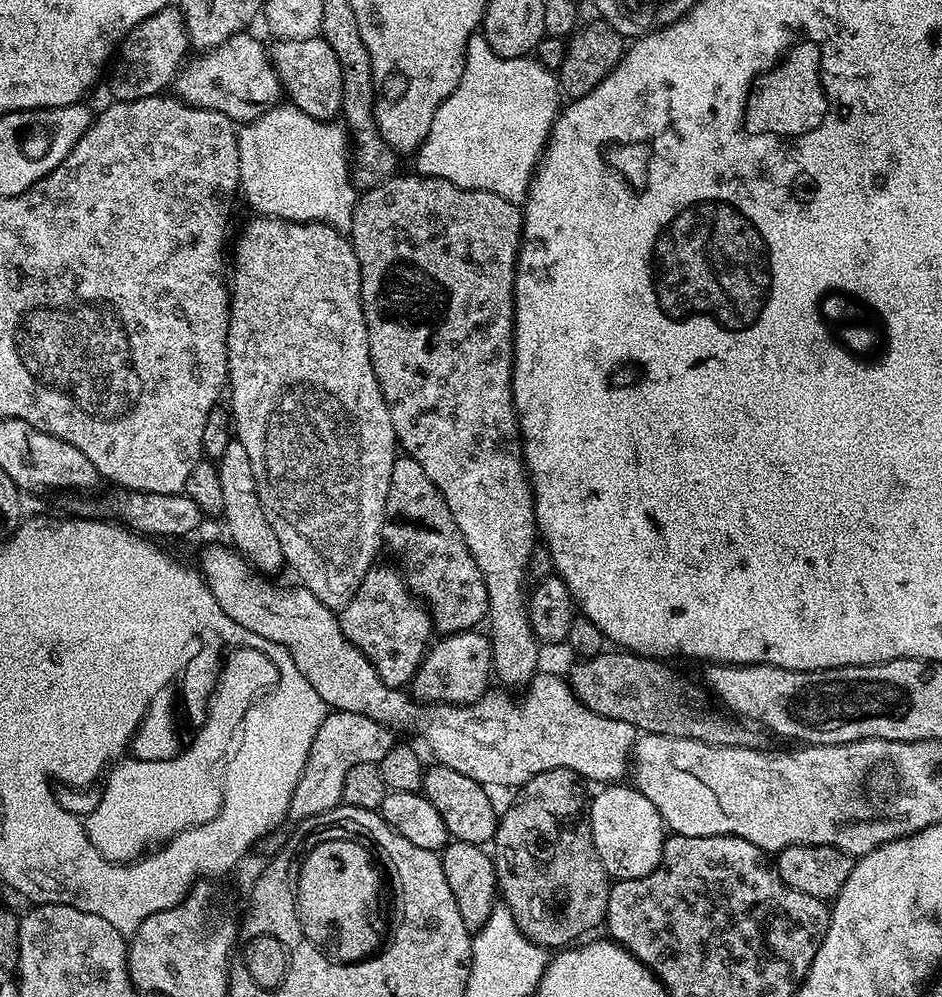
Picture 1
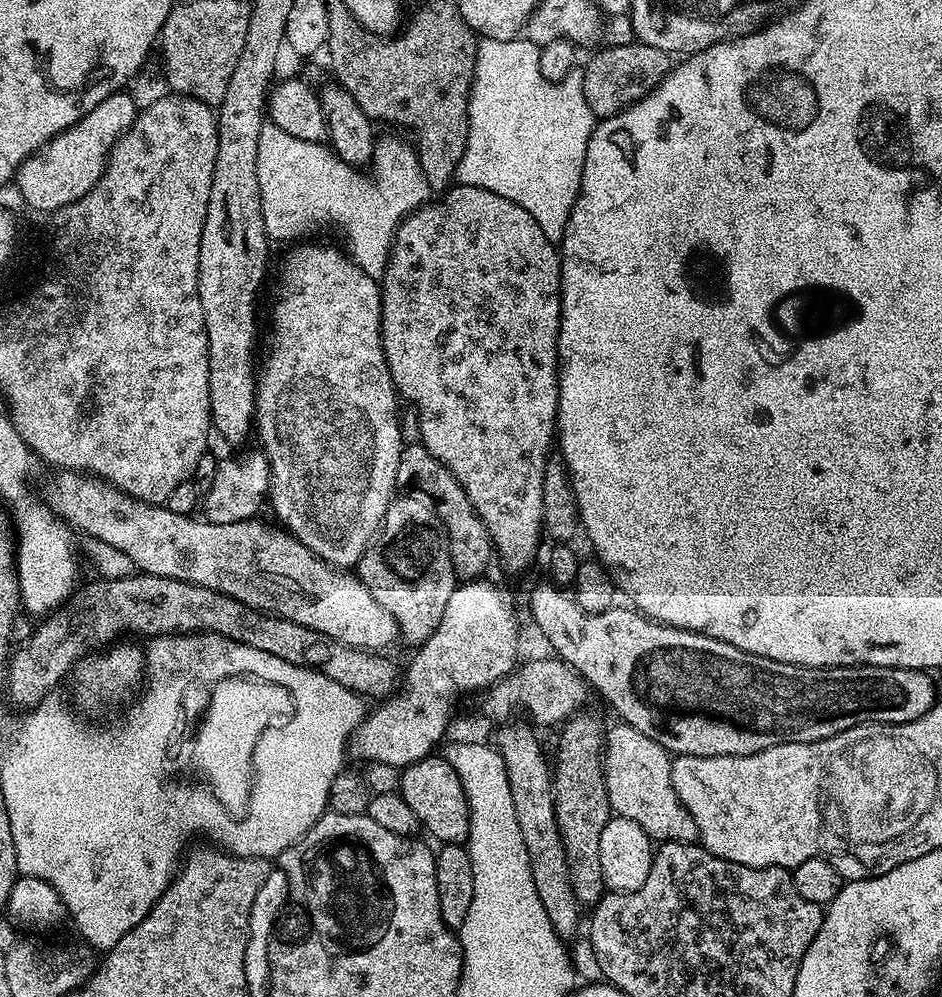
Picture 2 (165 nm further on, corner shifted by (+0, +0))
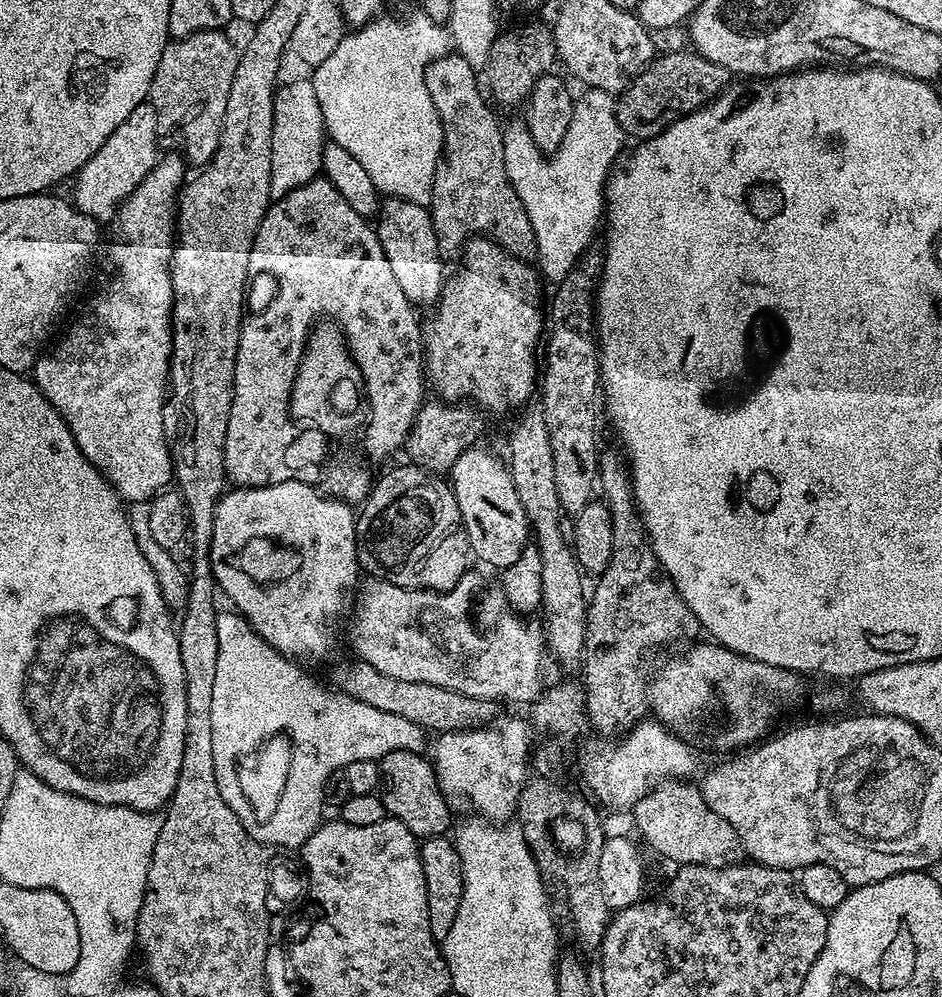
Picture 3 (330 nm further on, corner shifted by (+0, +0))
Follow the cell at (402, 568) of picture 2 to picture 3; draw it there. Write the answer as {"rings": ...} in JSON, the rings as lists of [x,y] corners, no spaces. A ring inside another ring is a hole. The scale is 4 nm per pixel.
{"rings":[[[411,462],[392,468],[373,483],[356,518],[356,559],[372,578],[387,578],[394,586],[428,588],[432,592],[449,592],[469,571],[468,535],[458,510],[452,485],[443,475],[427,472]]]}

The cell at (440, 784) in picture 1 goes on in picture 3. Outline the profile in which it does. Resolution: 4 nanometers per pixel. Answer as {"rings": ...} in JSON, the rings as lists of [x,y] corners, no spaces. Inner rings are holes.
{"rings":[[[394,750],[379,760],[380,787],[378,795],[384,803],[384,811],[391,819],[400,820],[406,830],[418,838],[443,836],[453,827],[452,808],[440,788],[436,766],[427,755],[410,750]]]}

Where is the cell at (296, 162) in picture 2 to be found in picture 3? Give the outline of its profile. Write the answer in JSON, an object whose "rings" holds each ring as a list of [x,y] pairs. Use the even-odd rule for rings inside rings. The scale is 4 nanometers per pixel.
{"rings":[[[311,79],[281,83],[276,90],[274,118],[272,119],[272,169],[270,190],[273,197],[284,196],[290,190],[302,186],[321,175],[322,154],[326,143],[324,119],[314,94]]]}

